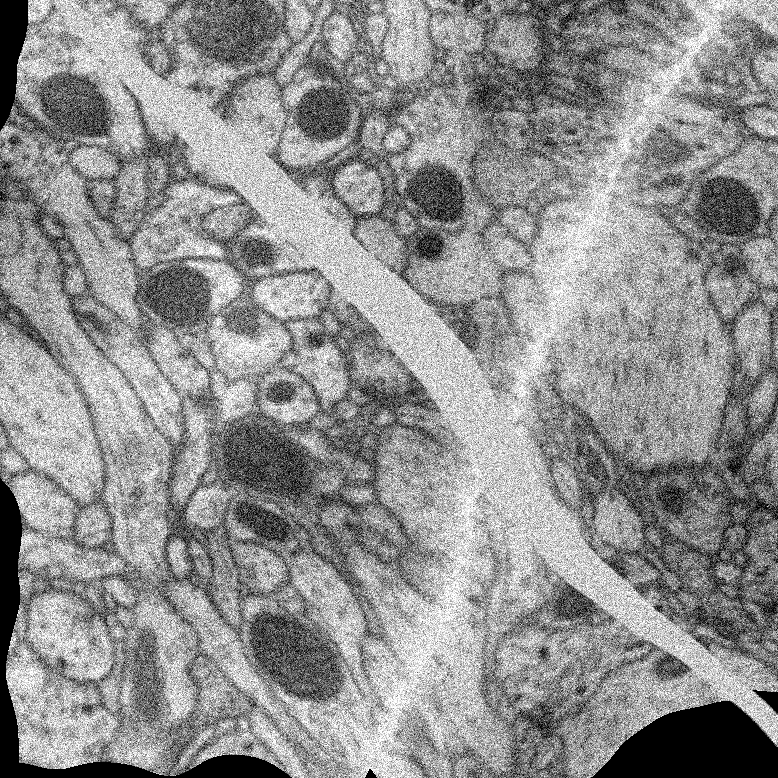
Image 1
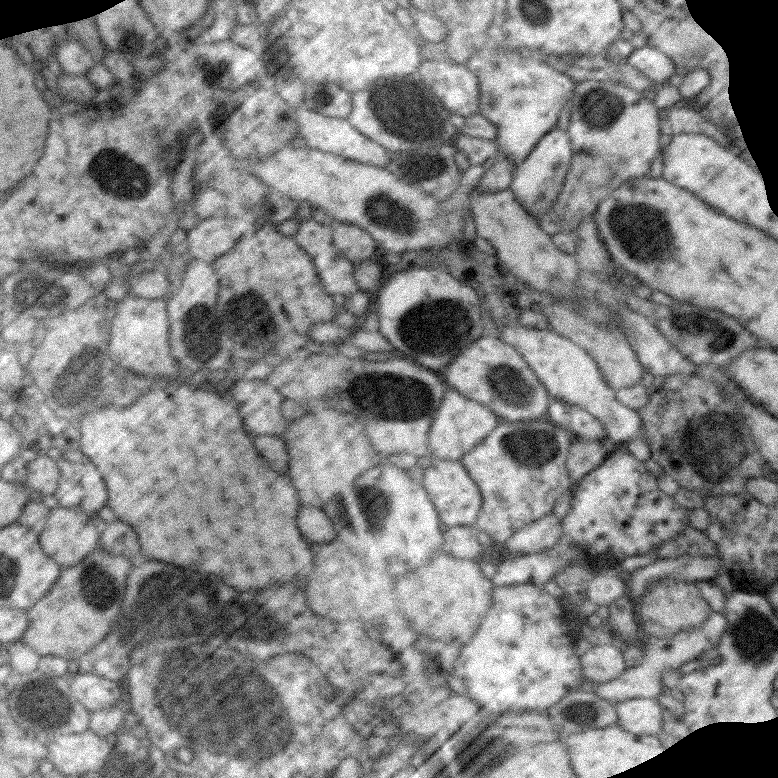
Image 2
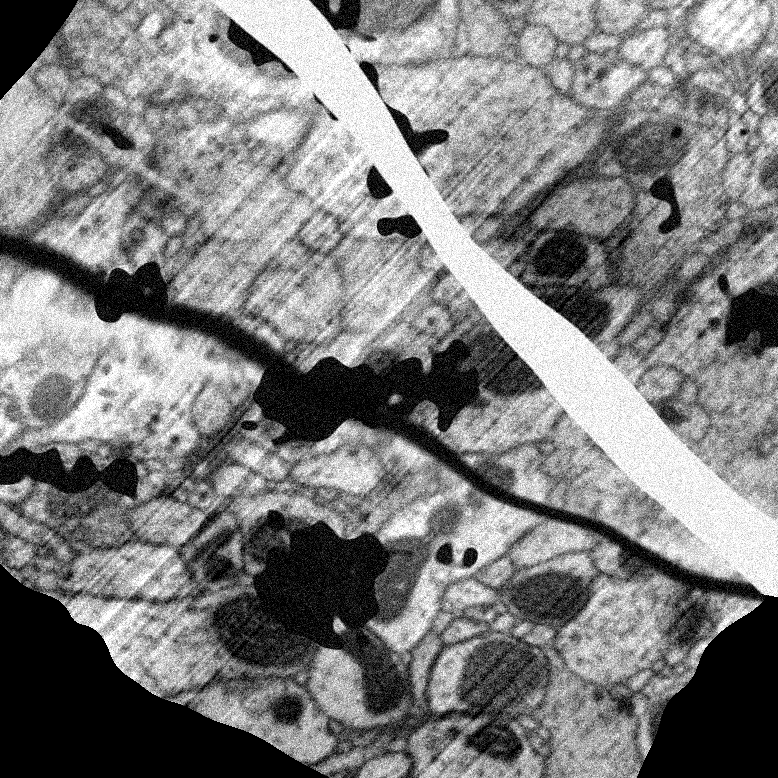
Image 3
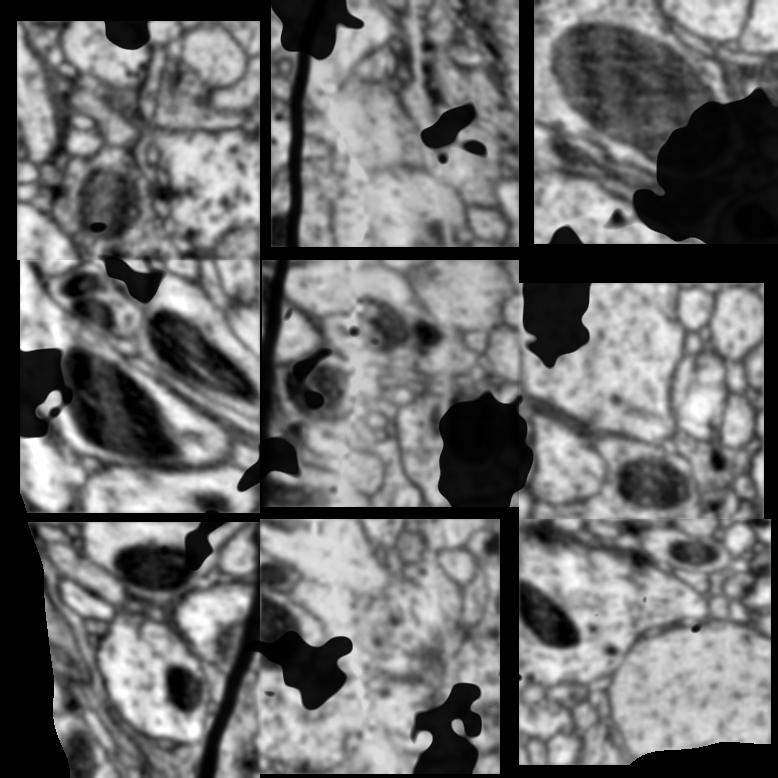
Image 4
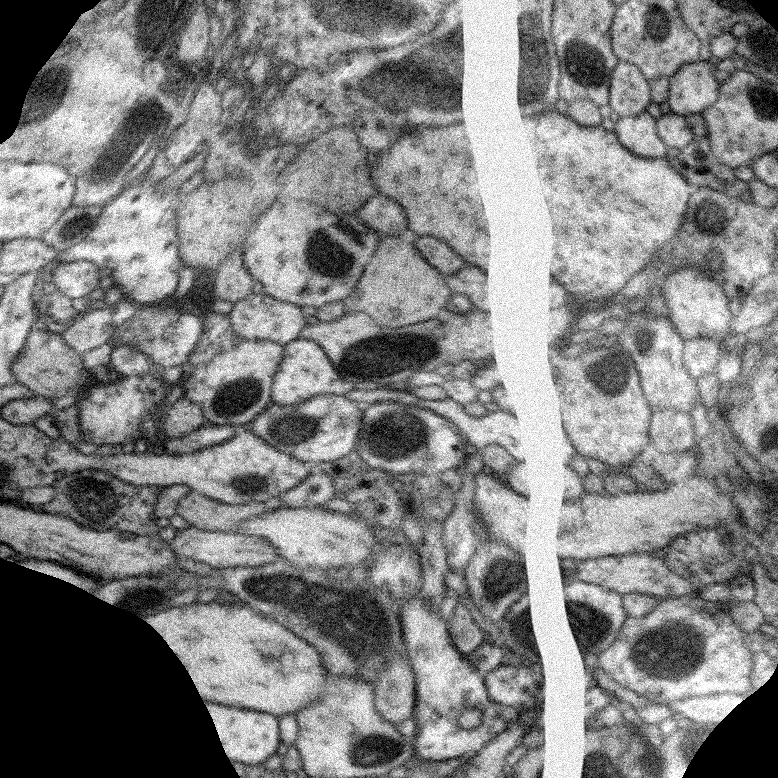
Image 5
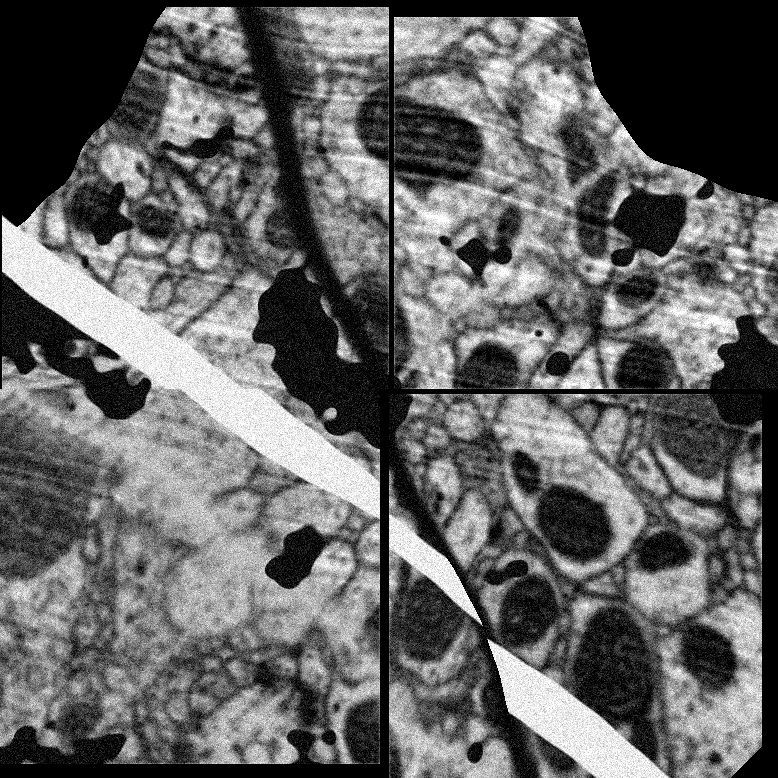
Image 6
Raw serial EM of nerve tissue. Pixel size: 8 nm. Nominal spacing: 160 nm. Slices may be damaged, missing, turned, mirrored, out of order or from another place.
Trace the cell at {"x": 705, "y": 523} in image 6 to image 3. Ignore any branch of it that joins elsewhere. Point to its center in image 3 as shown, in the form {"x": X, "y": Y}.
{"x": 424, "y": 656}

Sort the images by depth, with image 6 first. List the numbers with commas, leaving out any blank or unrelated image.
6, 3, 4, 2, 5, 1

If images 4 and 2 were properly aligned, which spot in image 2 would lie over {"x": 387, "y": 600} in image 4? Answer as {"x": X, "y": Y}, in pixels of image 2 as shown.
{"x": 280, "y": 157}

